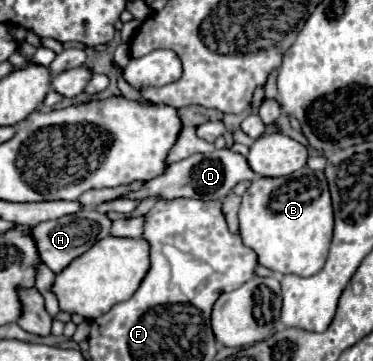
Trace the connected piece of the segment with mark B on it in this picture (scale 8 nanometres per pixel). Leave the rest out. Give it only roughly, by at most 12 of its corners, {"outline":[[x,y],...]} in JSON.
{"outline":[[324,172],[256,178],[240,236],[272,272],[314,276],[332,240]]}

